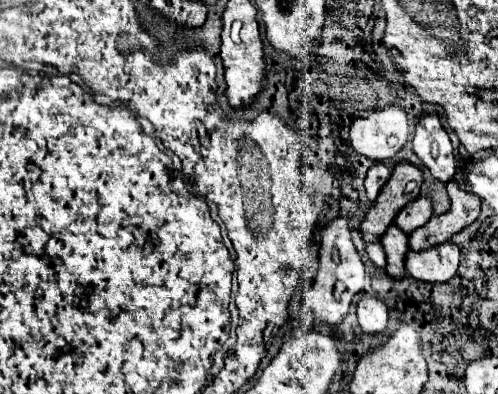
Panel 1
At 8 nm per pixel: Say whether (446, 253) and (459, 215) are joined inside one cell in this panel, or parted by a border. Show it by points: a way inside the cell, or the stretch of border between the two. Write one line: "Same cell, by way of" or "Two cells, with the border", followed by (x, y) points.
Two cells, with the border (409, 251), (423, 252), (425, 249), (432, 249), (435, 248), (437, 245), (445, 244), (446, 242), (451, 241)

